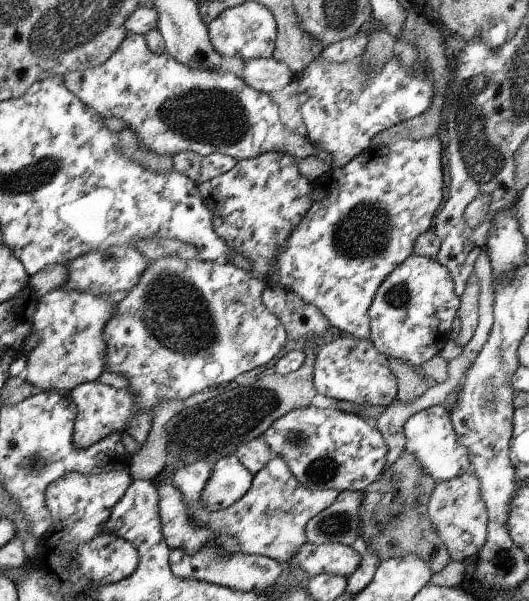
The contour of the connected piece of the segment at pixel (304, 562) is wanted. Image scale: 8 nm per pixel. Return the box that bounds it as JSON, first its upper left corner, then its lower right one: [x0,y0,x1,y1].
[288,542,363,579]

